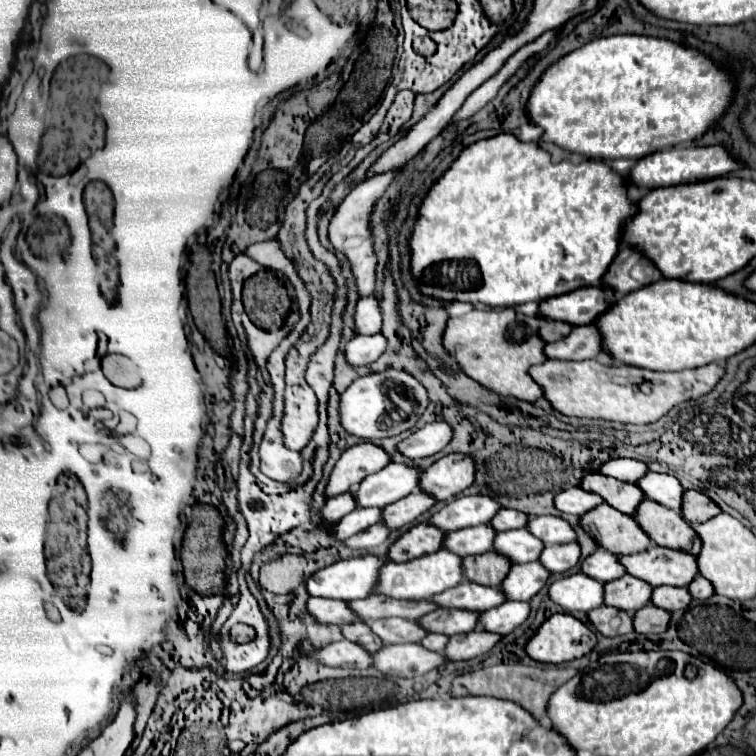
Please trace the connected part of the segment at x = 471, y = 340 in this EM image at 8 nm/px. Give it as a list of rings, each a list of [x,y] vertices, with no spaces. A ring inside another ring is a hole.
[[[531,300],[505,308],[469,302],[443,303],[446,303],[449,315],[443,330],[443,346],[445,352],[459,364],[463,374],[505,398],[537,402],[543,396],[543,388],[535,384],[527,372],[533,364],[547,360],[543,354],[545,344],[537,334],[541,326],[541,318],[537,316],[539,302]]]

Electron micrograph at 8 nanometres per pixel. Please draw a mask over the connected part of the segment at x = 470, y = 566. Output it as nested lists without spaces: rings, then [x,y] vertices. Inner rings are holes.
[[[493,550],[479,556],[463,558],[465,578],[469,582],[477,582],[485,586],[499,586],[507,576],[509,568],[511,568],[511,562],[497,552],[493,554]]]

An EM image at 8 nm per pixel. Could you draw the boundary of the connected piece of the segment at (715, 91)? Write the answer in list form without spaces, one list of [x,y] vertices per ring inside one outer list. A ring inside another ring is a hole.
[[[623,34],[595,38],[553,62],[533,86],[525,112],[531,124],[543,128],[543,142],[551,142],[563,150],[593,160],[609,160],[608,166],[625,176],[635,165],[631,160],[703,136],[709,124],[723,116],[731,102],[731,94],[733,82],[727,72],[719,70],[717,64],[697,50],[683,48],[663,38]]]

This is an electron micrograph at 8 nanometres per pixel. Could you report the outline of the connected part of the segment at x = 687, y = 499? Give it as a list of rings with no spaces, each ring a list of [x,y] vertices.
[[[685,490],[683,500],[681,500],[681,516],[689,522],[689,524],[701,524],[713,516],[717,516],[719,506],[707,498],[703,492],[697,490]]]

